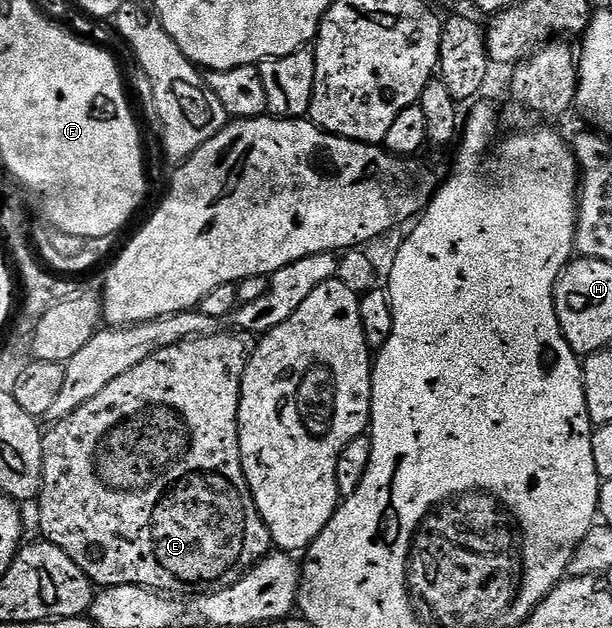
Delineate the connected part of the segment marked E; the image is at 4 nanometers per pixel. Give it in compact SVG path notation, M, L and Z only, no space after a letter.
M218 330L212 336L194 336L150 354L146 362L138 362L138 366L134 366L134 370L126 370L126 374L118 374L118 378L94 394L90 402L78 406L74 414L55 421L51 425L52 429L43 433L44 465L38 497L40 532L44 535L41 537L47 543L58 546L62 554L70 554L74 566L78 566L78 570L82 570L82 574L86 574L93 585L100 588L142 586L156 592L175 594L180 598L208 596L212 592L234 586L234 582L241 580L254 565L273 551L270 530L258 514L240 461L240 387L252 356L254 336L250 332L231 331Z

